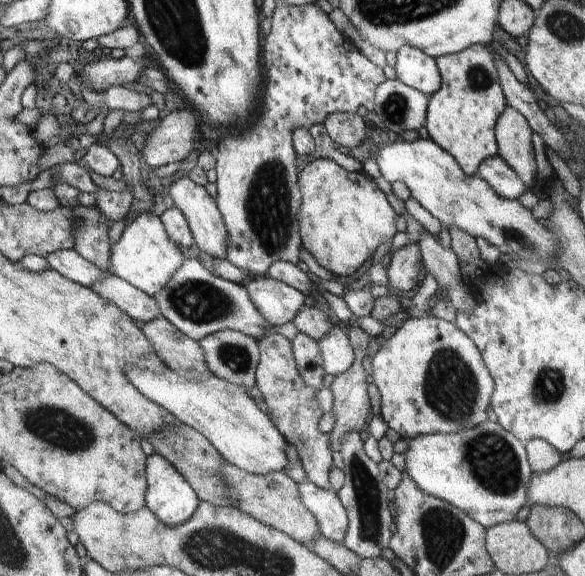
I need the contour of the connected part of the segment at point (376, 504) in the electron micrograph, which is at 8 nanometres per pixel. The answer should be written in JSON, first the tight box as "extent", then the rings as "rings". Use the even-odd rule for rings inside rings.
{"extent":[336,430,394,560],"rings":[[[352,430],[346,434],[345,439],[342,441],[340,452],[344,459],[342,472],[344,473],[345,479],[343,487],[336,494],[345,508],[350,524],[347,528],[343,544],[363,560],[367,558],[377,559],[382,555],[383,551],[389,548],[389,540],[393,534],[394,517],[389,512],[388,503],[390,501],[387,498],[388,487],[381,479],[378,465],[365,453],[364,441],[361,440],[359,432]]]}

